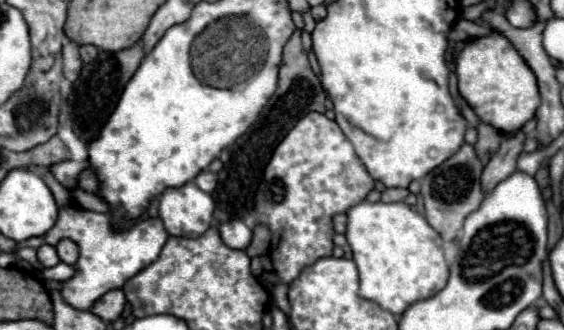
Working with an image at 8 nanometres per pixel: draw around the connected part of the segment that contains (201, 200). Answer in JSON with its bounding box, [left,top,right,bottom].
[160,182,214,238]

